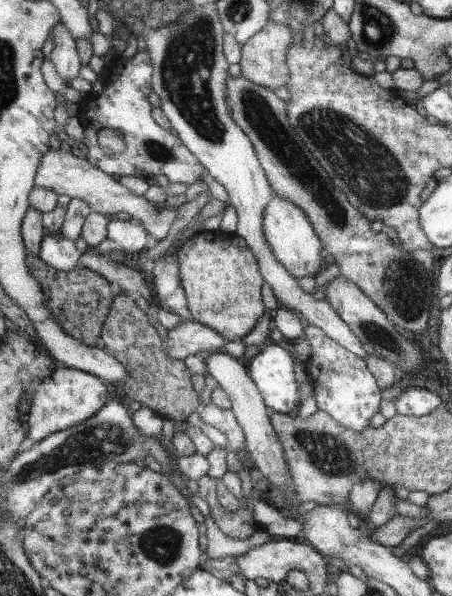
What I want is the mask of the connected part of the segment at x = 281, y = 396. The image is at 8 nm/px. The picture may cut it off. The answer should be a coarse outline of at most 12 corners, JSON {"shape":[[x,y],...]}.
{"shape":[[263,344],[245,362],[269,411],[299,409],[299,358]]}

